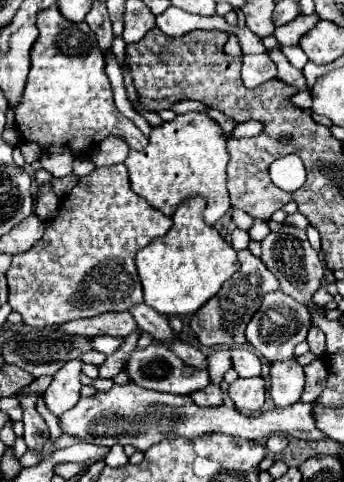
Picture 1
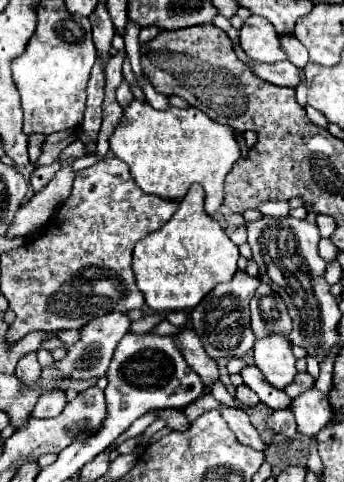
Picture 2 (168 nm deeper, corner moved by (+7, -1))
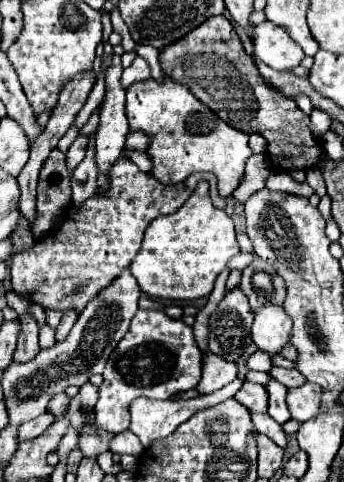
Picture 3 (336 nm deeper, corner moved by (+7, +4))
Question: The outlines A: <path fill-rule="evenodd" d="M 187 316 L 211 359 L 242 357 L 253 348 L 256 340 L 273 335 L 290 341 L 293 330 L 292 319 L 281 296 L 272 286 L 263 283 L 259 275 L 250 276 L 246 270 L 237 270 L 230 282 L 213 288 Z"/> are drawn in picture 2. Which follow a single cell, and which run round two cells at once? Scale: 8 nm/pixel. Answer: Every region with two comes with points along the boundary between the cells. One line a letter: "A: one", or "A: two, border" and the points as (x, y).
A: two, border (262, 282), (249, 300), (249, 325), (256, 339)

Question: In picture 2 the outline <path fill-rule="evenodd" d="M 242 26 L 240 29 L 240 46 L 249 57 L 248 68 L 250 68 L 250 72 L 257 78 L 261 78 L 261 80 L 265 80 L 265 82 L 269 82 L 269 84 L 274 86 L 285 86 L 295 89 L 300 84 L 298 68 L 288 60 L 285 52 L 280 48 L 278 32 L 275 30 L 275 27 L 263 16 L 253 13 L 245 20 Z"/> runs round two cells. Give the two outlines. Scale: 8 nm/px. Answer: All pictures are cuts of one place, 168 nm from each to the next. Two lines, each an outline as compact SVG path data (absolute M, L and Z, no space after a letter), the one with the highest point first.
M251 14L240 29L240 46L249 59L262 63L275 63L288 60L280 48L278 32L269 20L257 14Z
M249 59L248 68L250 68L250 72L254 76L274 86L285 86L295 89L300 84L298 68L289 60L277 61L269 65L269 63Z

